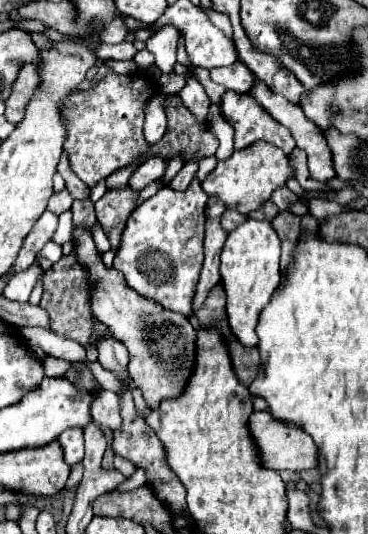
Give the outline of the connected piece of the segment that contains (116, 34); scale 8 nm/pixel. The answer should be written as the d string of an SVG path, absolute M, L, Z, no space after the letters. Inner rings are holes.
M111 20L101 32L103 32L101 42L105 44L119 44L127 36L127 28L123 26L123 20Z

